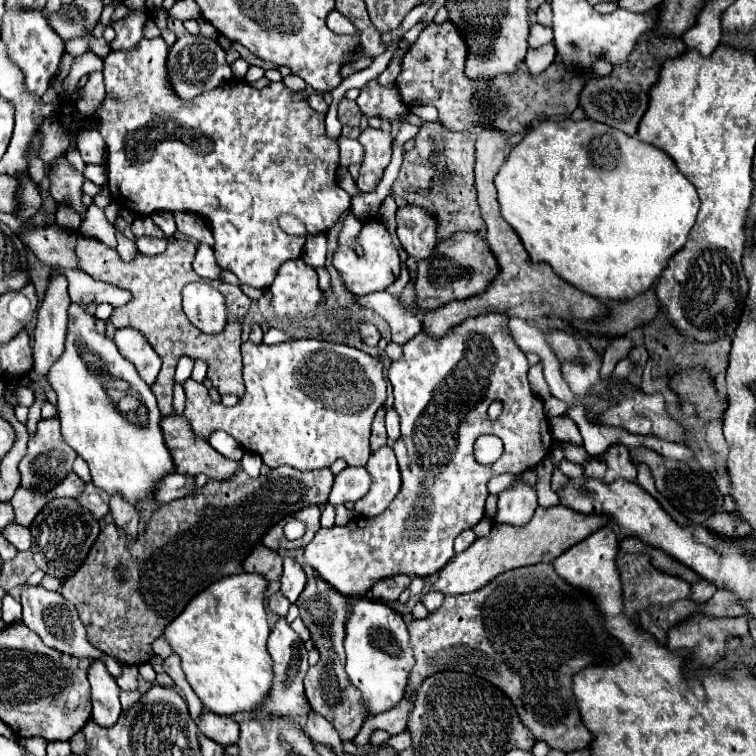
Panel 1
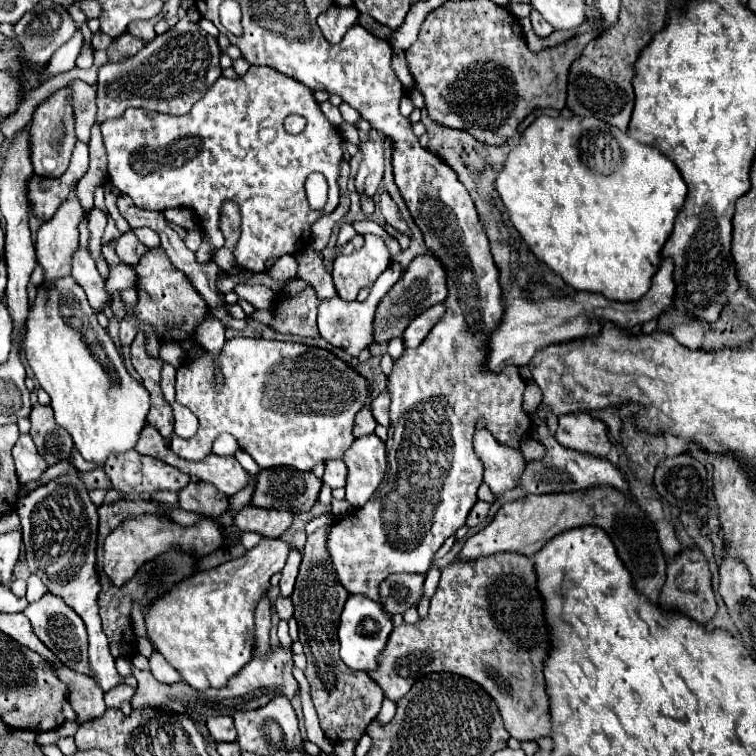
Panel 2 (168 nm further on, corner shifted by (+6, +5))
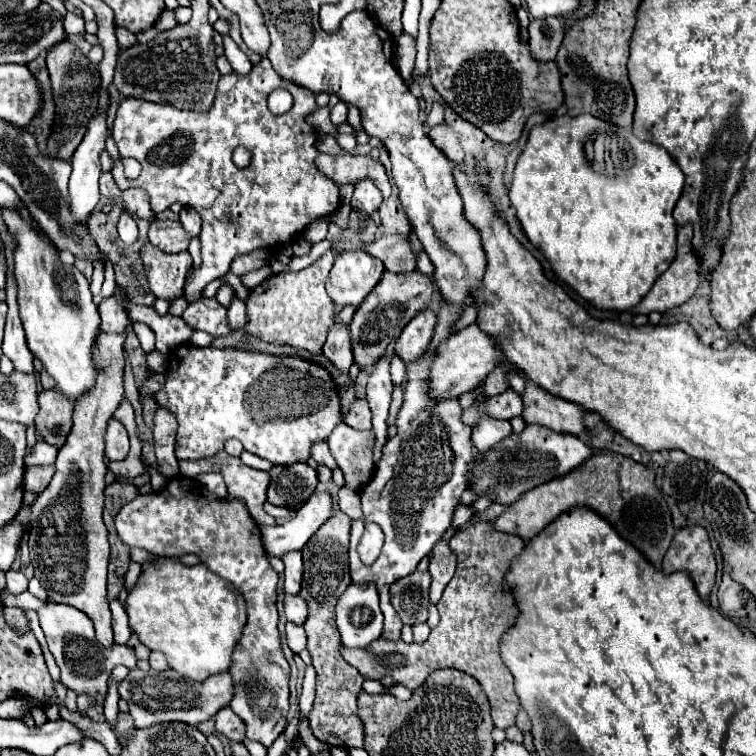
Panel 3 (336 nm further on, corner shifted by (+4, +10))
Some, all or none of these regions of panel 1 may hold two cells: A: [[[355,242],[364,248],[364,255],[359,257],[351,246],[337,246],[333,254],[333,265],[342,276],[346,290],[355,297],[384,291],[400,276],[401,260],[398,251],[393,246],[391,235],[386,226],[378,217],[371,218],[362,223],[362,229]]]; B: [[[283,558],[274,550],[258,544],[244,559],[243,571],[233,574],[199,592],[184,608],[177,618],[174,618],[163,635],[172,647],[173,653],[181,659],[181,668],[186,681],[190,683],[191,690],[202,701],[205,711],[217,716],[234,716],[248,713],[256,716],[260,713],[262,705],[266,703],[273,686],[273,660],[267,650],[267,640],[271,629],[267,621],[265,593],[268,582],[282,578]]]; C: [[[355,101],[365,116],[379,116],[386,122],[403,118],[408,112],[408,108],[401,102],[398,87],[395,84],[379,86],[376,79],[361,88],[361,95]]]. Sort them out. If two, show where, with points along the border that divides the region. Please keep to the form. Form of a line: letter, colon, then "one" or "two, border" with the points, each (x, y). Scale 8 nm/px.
A: one
B: two, border (243, 571), (259, 573), (268, 581)
C: one

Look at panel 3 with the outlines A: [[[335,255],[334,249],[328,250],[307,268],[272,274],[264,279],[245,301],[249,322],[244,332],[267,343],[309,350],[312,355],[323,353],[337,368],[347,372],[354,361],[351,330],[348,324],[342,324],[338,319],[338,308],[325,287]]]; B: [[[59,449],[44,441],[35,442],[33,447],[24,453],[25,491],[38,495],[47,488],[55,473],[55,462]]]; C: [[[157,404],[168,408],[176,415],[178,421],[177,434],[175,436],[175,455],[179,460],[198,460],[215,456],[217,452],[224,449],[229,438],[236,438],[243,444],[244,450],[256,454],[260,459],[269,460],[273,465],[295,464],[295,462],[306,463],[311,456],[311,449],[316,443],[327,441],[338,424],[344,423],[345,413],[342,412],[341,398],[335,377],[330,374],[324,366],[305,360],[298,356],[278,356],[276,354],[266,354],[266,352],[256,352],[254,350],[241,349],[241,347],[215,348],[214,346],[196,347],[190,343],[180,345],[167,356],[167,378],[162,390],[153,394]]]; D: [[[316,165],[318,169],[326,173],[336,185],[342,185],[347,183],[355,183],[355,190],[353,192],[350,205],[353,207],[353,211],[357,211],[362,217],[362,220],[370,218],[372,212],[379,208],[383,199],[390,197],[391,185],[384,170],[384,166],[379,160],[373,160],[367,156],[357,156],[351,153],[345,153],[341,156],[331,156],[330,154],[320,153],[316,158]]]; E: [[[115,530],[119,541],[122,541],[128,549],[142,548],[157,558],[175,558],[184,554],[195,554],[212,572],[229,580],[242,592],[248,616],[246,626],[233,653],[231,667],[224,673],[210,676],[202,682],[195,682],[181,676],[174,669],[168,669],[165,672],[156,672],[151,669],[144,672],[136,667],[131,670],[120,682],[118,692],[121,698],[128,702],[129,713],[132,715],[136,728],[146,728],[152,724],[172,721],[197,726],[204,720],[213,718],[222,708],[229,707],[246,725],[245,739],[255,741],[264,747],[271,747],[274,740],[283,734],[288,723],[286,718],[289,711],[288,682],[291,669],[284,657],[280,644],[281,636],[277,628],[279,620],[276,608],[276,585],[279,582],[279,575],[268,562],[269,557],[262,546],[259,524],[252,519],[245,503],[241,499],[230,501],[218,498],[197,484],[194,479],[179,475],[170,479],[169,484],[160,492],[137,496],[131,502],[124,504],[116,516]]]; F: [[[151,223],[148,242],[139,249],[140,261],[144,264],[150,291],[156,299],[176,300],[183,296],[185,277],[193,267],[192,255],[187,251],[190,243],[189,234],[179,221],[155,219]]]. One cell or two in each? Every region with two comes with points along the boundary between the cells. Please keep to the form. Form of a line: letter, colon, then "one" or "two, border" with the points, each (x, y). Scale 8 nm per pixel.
A: two, border (336, 310), (332, 317), (332, 322), (327, 327), (325, 342), (321, 348), (323, 352)
B: two, border (54, 465), (31, 466), (25, 469)
C: one
D: two, border (354, 182), (359, 178), (369, 176), (383, 198)
E: two, border (229, 671), (234, 681), (234, 694), (231, 697), (229, 706)
F: two, border (148, 241), (164, 251), (186, 251)

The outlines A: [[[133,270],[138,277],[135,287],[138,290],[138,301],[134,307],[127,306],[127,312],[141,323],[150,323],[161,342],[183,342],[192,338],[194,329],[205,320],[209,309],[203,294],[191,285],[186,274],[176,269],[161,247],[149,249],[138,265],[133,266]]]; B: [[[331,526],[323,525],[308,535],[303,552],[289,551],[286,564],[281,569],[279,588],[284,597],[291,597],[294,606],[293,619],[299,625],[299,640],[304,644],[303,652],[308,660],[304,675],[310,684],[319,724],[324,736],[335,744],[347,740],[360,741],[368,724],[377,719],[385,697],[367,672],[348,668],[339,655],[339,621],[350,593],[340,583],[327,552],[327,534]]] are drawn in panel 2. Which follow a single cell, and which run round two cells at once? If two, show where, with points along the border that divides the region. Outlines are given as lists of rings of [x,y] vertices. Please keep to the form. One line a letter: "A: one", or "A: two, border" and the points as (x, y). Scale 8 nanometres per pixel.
A: one
B: two, border (301, 552), (301, 560), (291, 596)

